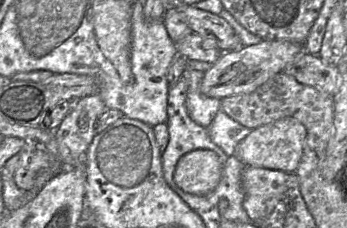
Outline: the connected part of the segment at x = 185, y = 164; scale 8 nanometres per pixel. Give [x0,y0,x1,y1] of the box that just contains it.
[174,149,224,196]

